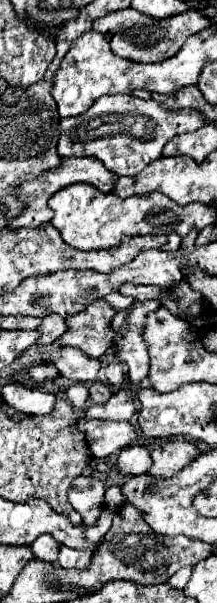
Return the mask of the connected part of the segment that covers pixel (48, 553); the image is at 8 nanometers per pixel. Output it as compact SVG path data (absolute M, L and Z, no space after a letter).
M39 536L39 540L35 540L31 544L35 556L43 562L57 562L57 556L59 556L59 548L61 544L53 538L53 536Z

